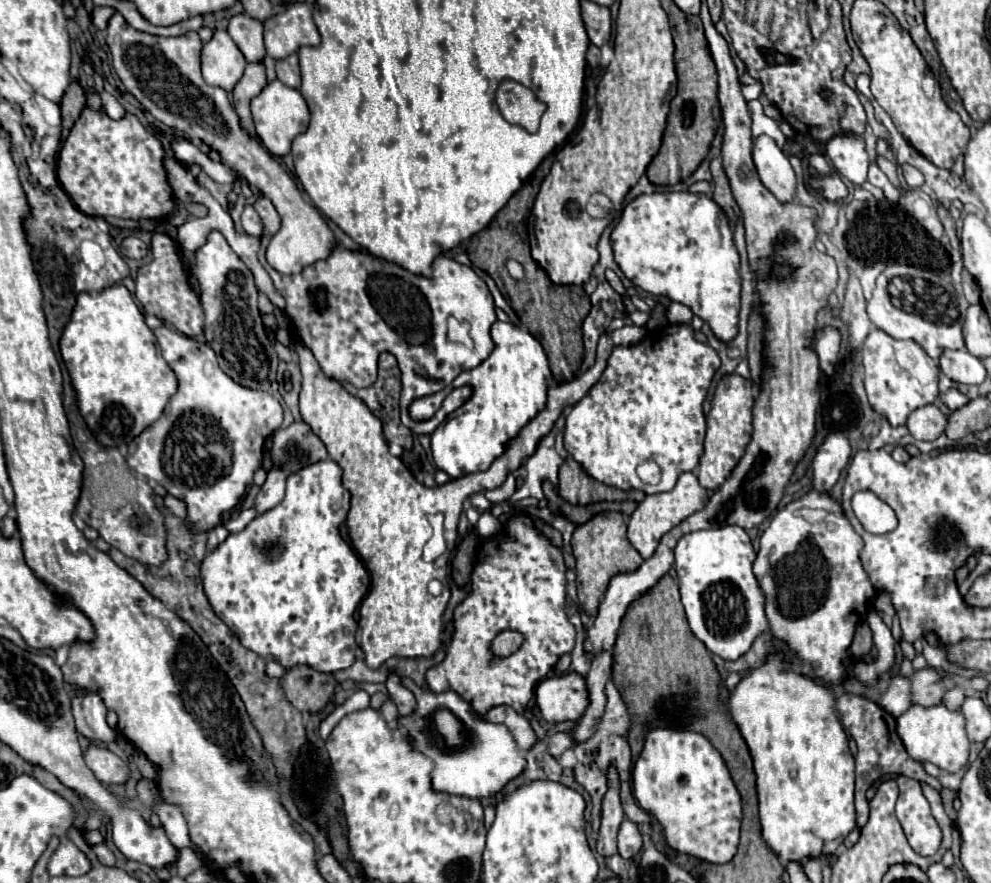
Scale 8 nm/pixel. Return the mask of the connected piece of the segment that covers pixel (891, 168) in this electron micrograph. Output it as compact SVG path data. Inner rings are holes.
M877 158L877 164L879 164L879 168L887 174L887 178L897 186L897 188L901 188L901 182L899 182L899 178L897 178L897 166L893 164L893 162L889 162L887 158Z

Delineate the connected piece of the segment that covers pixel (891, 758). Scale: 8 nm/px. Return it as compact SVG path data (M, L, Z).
M843 694L837 700L837 712L839 712L843 728L857 742L857 750L859 750L857 756L855 756L855 772L857 772L855 810L857 810L857 826L859 828L863 828L867 824L867 818L869 818L869 802L865 798L865 790L885 774L903 774L903 776L913 778L917 782L925 782L935 790L941 790L941 784L937 782L937 778L925 774L921 764L905 752L905 746L903 746L901 738L897 736L897 730L895 730L895 718L891 714L887 714L879 704L863 698L863 696Z

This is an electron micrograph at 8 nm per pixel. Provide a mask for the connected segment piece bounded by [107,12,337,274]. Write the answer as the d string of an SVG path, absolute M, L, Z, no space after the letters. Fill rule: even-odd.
M115 12L107 24L107 46L113 56L113 68L125 90L133 94L153 118L165 126L185 132L201 152L235 170L275 204L281 216L281 230L271 238L267 262L277 272L299 274L305 266L331 254L331 246L337 246L337 240L319 210L303 200L295 180L259 144L259 140L251 138L239 126L239 118L227 98L227 92L213 88L203 80L199 60L203 44L197 32L187 32L177 38L151 36L131 28L125 18Z

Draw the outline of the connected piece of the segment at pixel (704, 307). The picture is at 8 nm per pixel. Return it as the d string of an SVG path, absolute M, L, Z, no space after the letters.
M691 192L637 196L625 206L611 240L615 262L635 286L689 306L725 342L737 334L741 294L739 254L725 214L709 196Z

